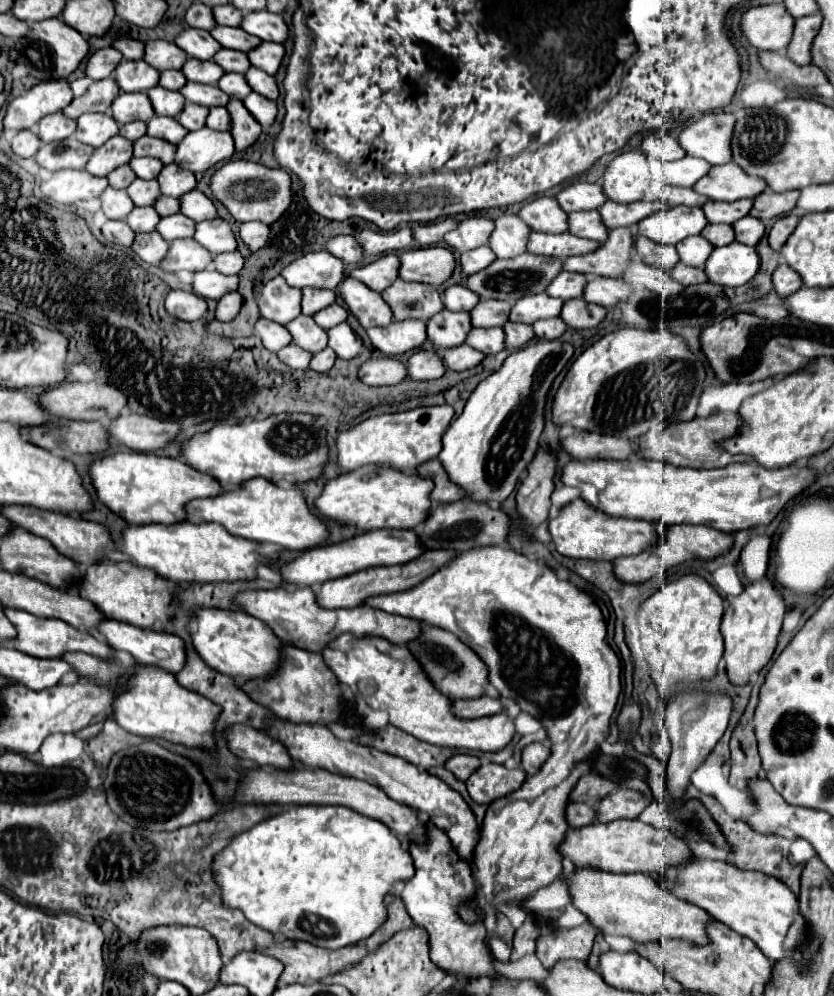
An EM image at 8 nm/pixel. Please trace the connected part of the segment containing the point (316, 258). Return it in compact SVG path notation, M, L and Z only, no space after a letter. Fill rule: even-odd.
M326 250L308 252L290 262L280 276L292 288L336 288L344 278L342 262Z

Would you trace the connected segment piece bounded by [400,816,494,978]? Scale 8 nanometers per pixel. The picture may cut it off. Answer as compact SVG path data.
M420 816L420 820L426 830L426 840L408 844L408 850L414 858L416 874L404 882L404 890L400 892L406 912L418 926L426 928L430 936L432 960L438 962L440 968L446 968L448 974L458 978L476 978L476 974L494 972L492 956L488 954L484 944L486 926L482 922L476 922L476 926L468 926L466 922L460 922L460 916L456 914L456 910L464 906L464 896L468 898L468 894L472 894L474 890L472 866L468 860L458 856L444 830L440 830L426 816Z

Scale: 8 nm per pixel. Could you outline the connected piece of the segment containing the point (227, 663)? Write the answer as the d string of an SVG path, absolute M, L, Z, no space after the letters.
M200 608L194 612L196 630L190 634L194 650L204 658L204 662L236 680L260 678L260 674L270 674L274 670L276 660L280 660L280 646L278 640L264 622L252 618L244 612L234 610L220 610L220 608Z

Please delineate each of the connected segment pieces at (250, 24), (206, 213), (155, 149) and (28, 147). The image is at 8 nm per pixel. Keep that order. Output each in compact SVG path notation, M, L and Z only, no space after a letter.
M258 10L258 12L248 12L242 18L240 24L248 34L258 36L260 40L270 40L270 42L284 42L288 36L288 28L282 20L280 14L272 14L268 10Z
M190 190L180 196L180 212L192 218L194 222L202 222L208 218L216 218L216 208L210 198L206 198L198 190Z
M144 136L144 138L138 138L134 142L134 156L136 158L140 158L140 156L152 156L152 158L162 160L164 164L170 164L172 162L172 154L174 154L174 144L164 142L160 138Z
M38 122L32 128L24 128L24 130L10 130L10 128L4 128L4 130L11 136L10 146L12 146L14 154L18 154L22 158L34 156L42 144L38 140Z

